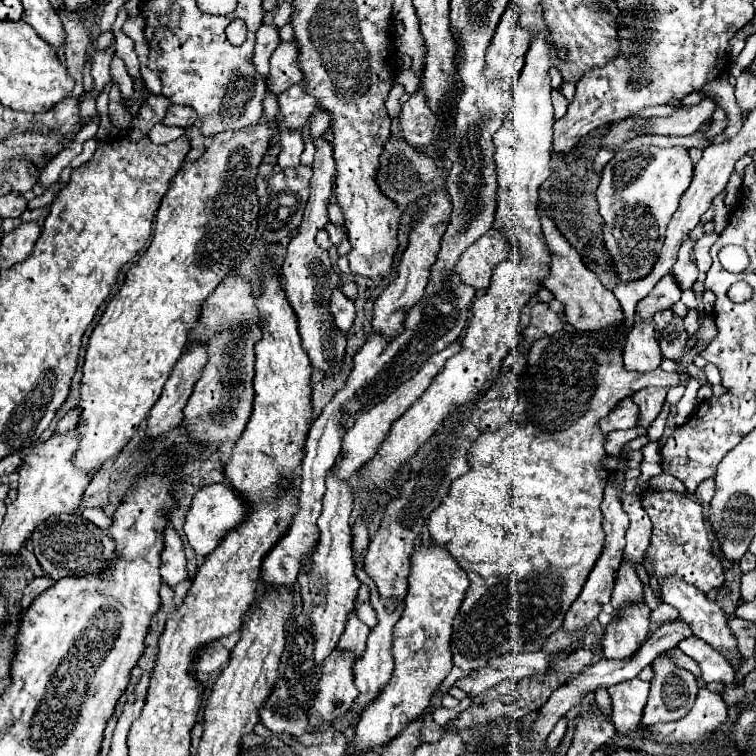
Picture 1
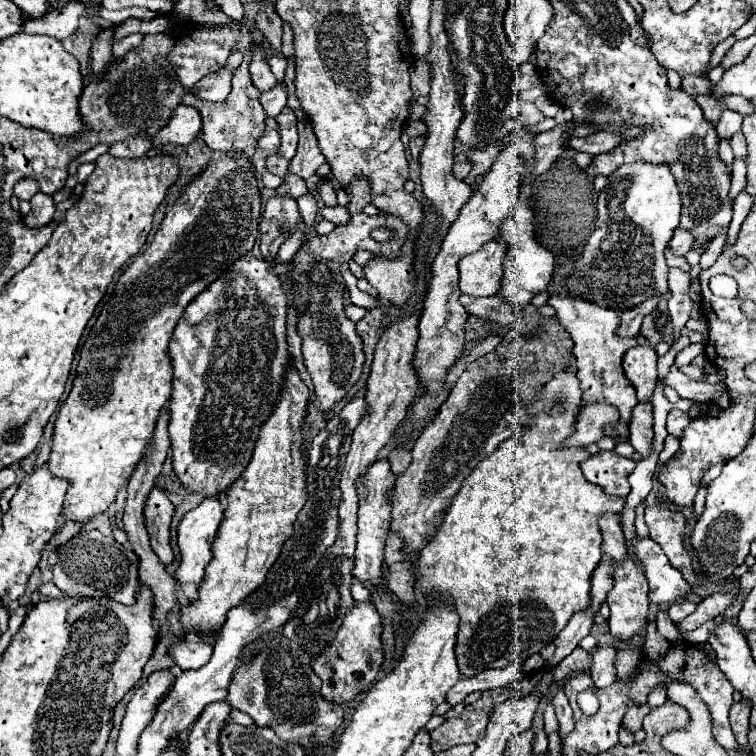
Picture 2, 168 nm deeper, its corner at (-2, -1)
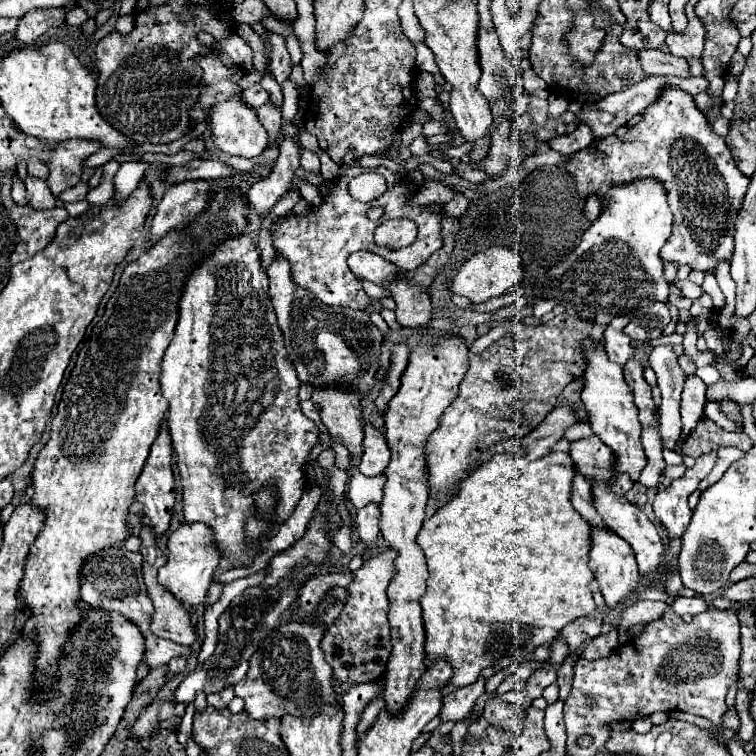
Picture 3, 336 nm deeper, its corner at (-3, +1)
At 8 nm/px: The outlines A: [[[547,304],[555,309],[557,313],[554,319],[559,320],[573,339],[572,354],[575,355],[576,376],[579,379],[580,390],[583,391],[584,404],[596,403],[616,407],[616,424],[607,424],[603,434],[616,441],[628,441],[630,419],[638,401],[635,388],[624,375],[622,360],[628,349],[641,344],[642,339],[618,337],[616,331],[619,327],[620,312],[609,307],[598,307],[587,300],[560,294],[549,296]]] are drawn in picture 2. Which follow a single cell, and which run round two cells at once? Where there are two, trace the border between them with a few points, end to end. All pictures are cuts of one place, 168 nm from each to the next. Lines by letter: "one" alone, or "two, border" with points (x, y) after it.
A: one

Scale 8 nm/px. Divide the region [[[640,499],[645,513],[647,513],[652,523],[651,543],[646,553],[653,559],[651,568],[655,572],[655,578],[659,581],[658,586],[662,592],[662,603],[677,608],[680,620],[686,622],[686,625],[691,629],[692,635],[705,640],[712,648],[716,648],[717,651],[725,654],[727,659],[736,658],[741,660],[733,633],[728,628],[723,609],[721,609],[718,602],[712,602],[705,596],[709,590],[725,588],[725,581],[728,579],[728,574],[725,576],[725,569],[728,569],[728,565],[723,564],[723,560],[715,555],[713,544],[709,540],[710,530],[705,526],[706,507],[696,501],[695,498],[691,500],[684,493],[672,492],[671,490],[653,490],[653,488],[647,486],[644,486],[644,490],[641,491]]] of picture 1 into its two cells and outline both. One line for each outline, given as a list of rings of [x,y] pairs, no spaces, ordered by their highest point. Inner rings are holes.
[[[647,486],[641,491],[640,499],[652,523],[651,543],[646,553],[653,559],[651,568],[657,581],[665,577],[678,577],[705,595],[714,588],[725,588],[728,579],[725,569],[728,565],[723,564],[723,560],[713,552],[710,530],[705,526],[706,507],[684,493],[653,490]]]
[[[665,577],[659,581],[658,586],[662,592],[662,603],[677,608],[680,614],[680,620],[686,622],[686,625],[691,629],[692,635],[705,640],[712,648],[716,648],[717,651],[725,654],[727,659],[736,658],[741,660],[733,633],[728,628],[727,618],[718,602],[708,600],[700,590],[690,586],[690,584],[686,584],[678,577]]]

